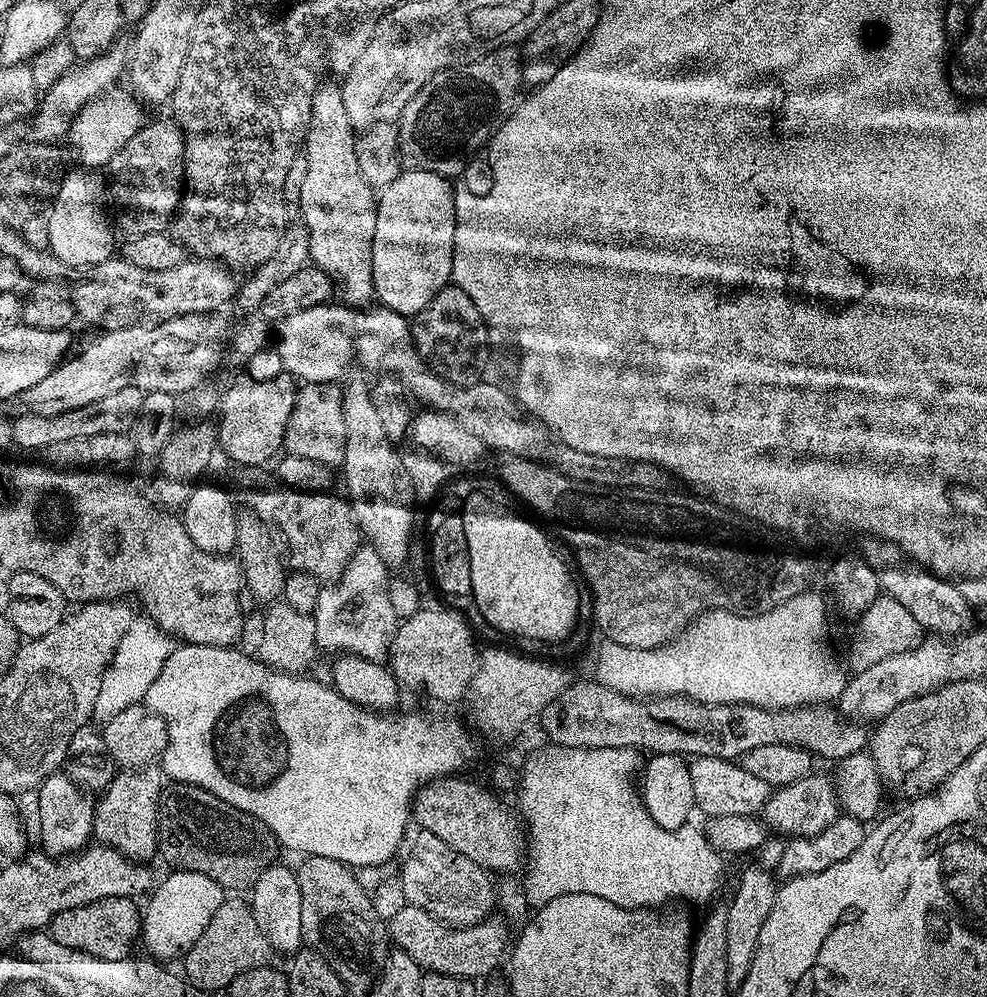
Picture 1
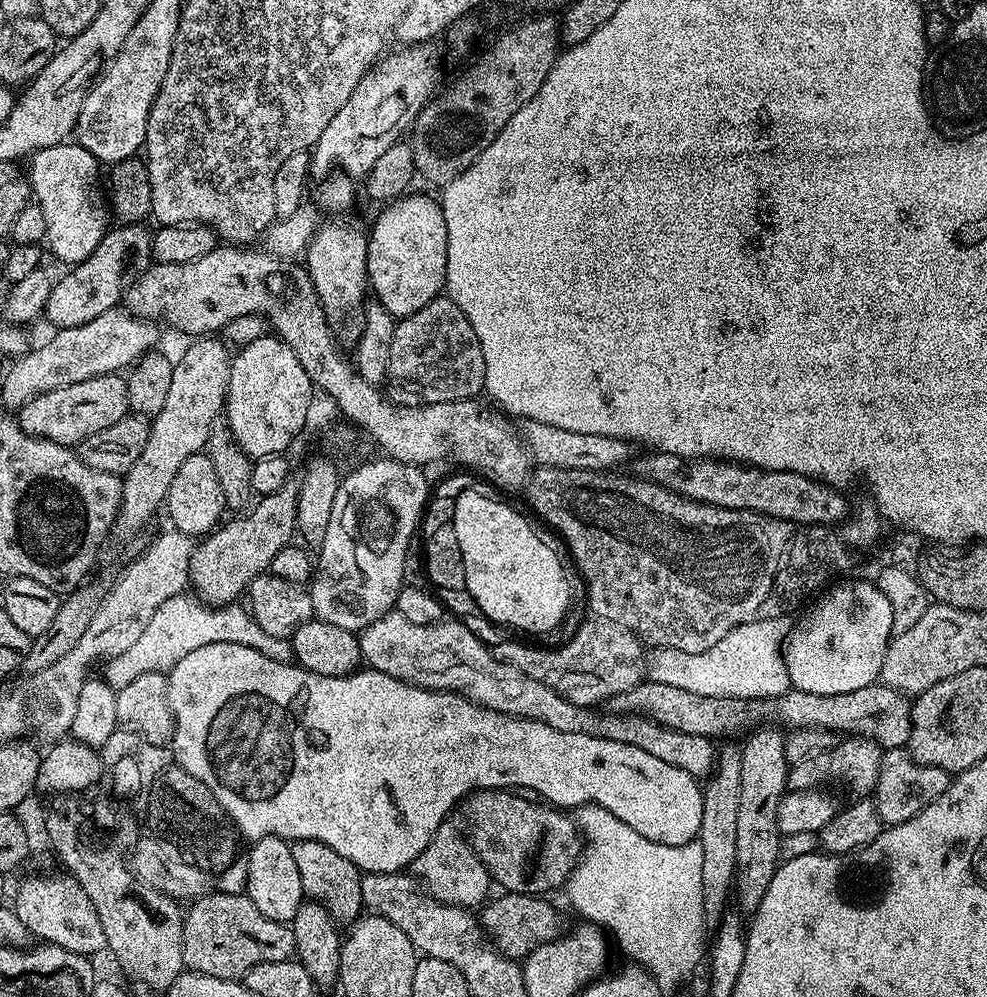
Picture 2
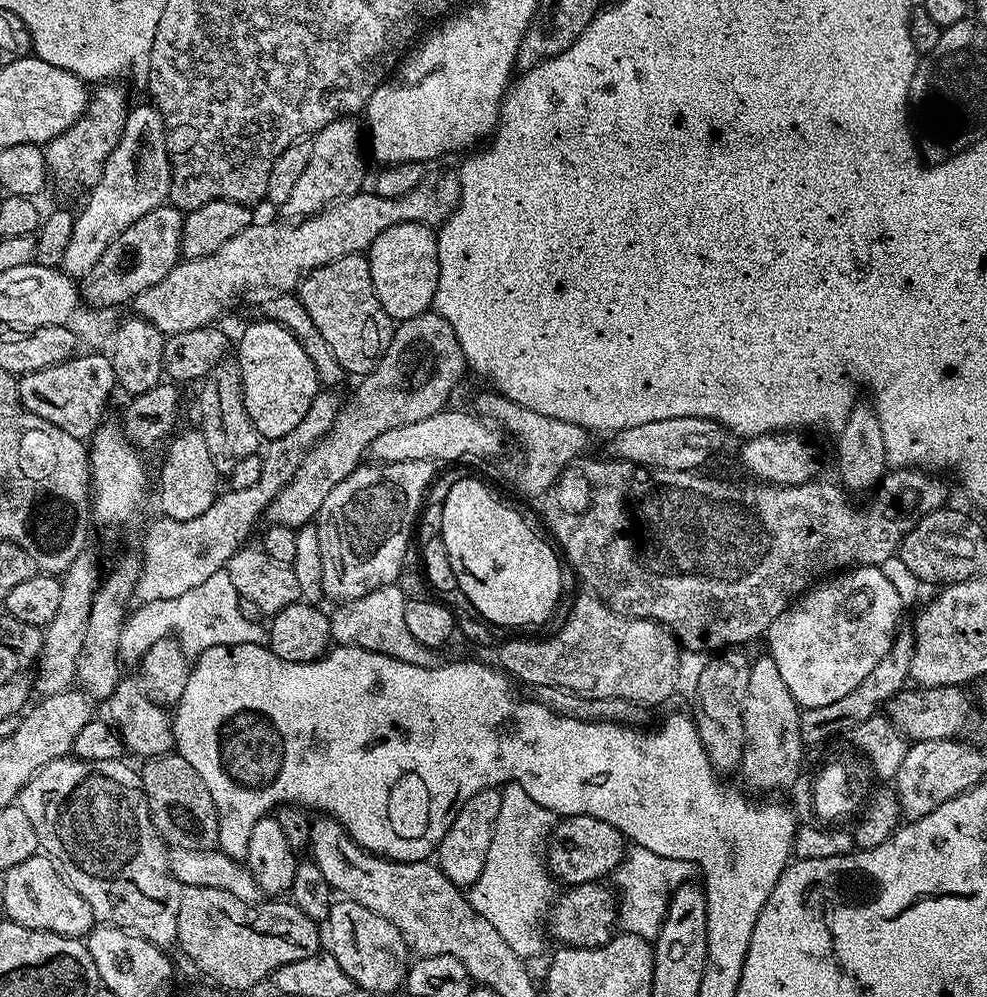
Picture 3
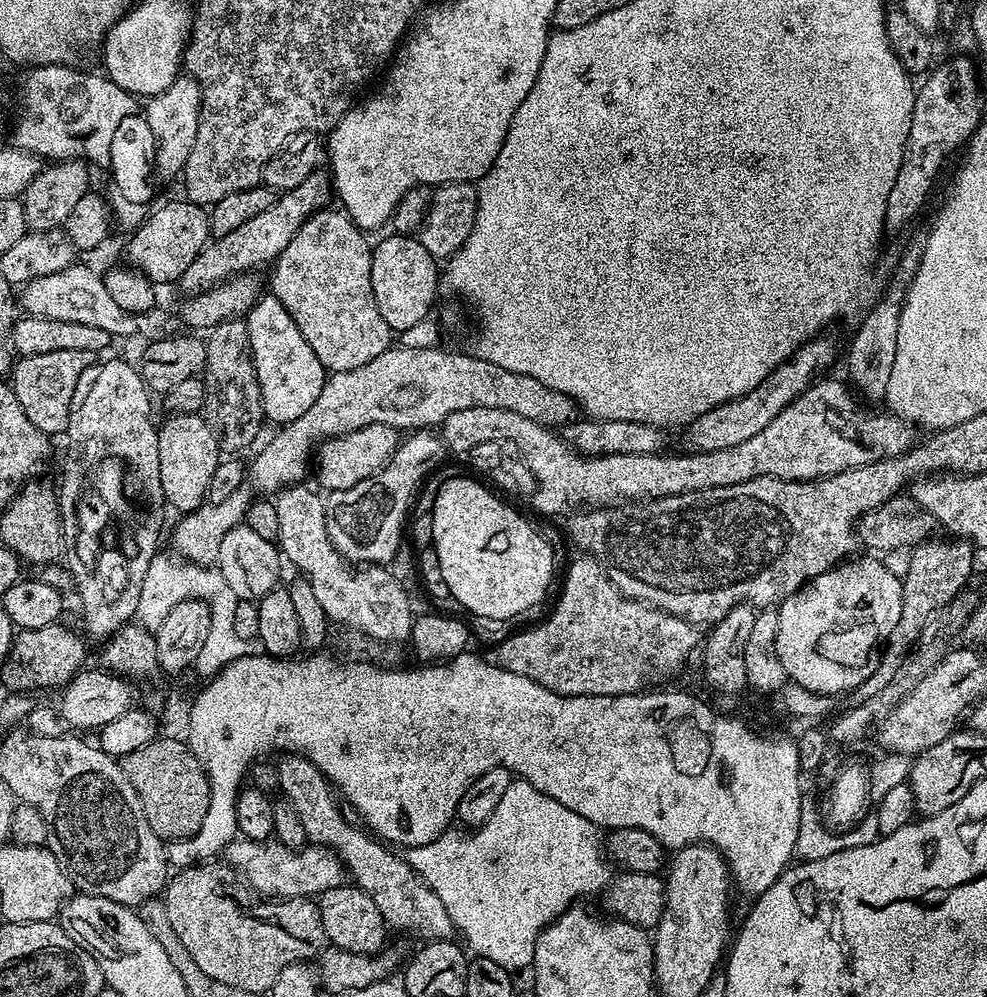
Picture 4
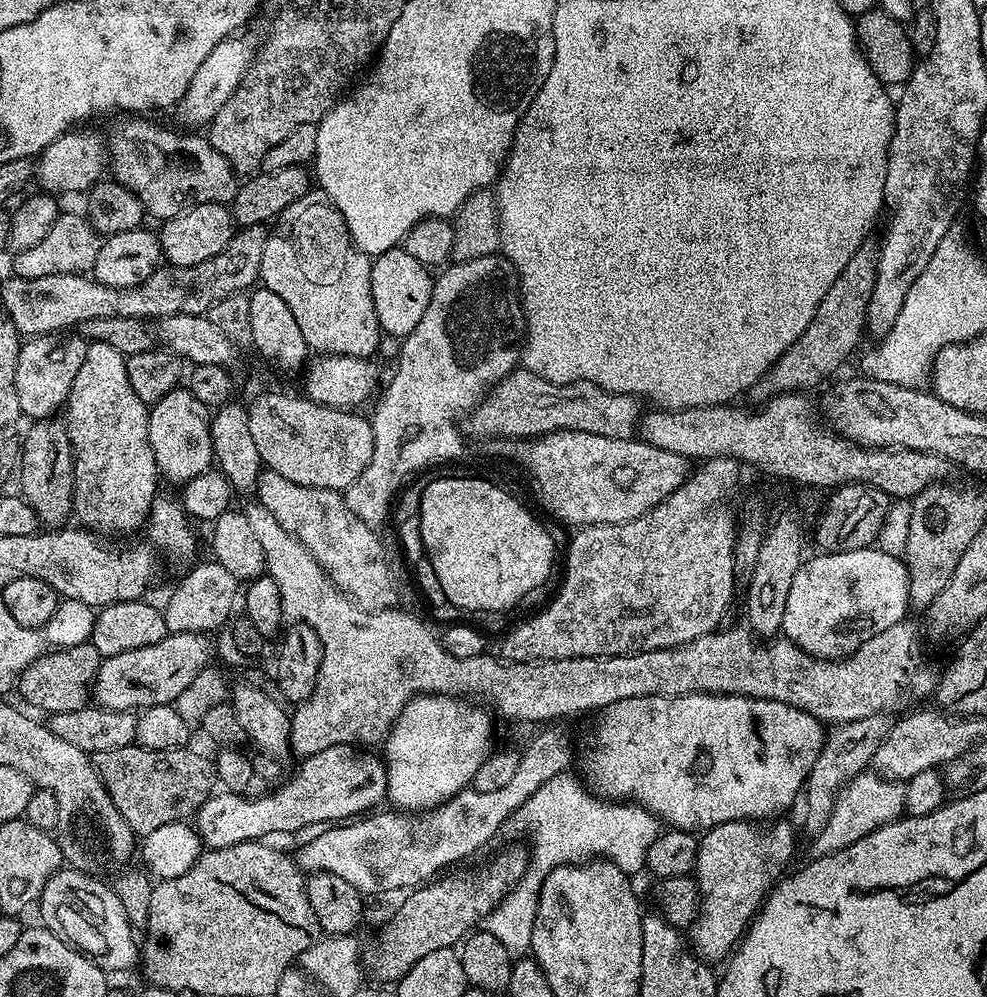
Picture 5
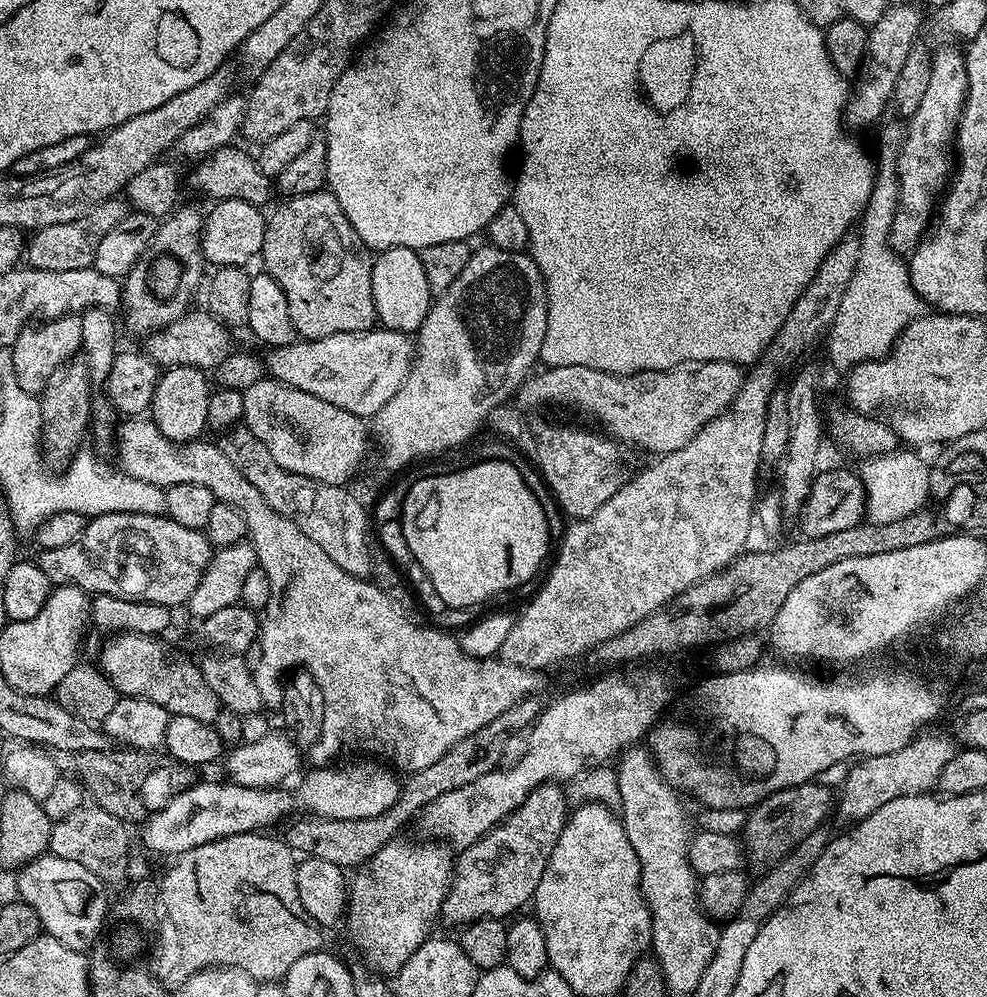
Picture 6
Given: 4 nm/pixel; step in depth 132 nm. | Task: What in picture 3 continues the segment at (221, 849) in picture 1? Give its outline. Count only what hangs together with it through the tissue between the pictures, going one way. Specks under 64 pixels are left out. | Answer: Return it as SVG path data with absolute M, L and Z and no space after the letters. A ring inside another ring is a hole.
M179 754L153 756L143 761L144 768L139 769L140 785L148 799L150 818L154 822L157 834L165 845L190 850L210 850L218 845L218 826L220 819L206 790L206 782L198 778L194 766L186 762Z

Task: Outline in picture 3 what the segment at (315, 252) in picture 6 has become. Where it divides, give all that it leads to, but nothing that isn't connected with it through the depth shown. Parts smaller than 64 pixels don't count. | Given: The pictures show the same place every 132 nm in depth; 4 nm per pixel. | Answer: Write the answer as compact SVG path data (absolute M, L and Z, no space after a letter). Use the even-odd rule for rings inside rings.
M367 255L343 256L316 268L300 281L298 295L310 322L318 326L318 334L322 334L345 373L363 378L374 371L390 346L394 321L378 302Z

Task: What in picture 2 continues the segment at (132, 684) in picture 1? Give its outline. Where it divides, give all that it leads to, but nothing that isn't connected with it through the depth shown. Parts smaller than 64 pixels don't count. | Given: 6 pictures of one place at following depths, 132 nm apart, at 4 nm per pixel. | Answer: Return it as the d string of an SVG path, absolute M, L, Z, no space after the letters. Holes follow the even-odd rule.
M181 594L174 598L166 598L158 610L150 618L146 630L142 630L138 642L130 646L122 654L111 657L103 665L102 678L111 688L119 689L122 686L130 686L134 678L147 672L167 673L186 654L200 649L201 646L210 646L214 642L230 642L250 646L258 650L258 654L266 654L266 658L274 658L274 662L289 663L293 659L292 646L288 640L274 638L258 626L258 622L252 616L247 607L239 608L239 603L233 602L223 606L209 606L203 600L192 594Z

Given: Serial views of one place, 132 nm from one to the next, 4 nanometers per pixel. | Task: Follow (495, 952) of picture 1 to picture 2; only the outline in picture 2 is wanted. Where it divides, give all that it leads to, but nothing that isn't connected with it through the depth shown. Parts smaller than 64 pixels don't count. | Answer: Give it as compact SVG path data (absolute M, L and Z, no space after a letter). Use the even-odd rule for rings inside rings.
M504 892L497 900L489 899L479 909L480 927L502 955L517 962L523 961L525 956L538 950L538 946L553 939L561 931L560 912L550 901L551 899L542 896Z

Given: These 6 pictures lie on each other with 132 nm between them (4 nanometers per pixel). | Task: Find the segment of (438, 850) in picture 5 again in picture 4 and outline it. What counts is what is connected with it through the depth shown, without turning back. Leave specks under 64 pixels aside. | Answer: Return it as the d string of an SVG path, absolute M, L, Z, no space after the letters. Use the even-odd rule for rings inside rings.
M237 838L228 844L226 860L240 873L249 889L260 898L273 900L293 900L299 896L316 898L327 888L341 887L346 880L344 863L336 857L335 852L313 843L295 849L279 842Z

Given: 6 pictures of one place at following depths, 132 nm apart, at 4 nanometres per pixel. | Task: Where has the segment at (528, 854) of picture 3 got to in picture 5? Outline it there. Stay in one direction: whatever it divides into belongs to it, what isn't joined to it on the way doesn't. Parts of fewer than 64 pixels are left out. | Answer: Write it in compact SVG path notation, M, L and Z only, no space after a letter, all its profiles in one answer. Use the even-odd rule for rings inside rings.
M571 773L555 775L515 811L506 825L507 831L514 834L526 833L532 842L529 849L529 864L526 874L515 887L504 896L504 900L484 921L485 929L494 934L494 938L502 942L502 946L514 958L525 957L532 944L534 918L537 916L537 904L540 901L542 882L558 866L568 864L583 864L592 859L603 858L613 861L619 869L629 876L635 876L645 869L645 856L650 846L657 840L662 831L662 822L652 812L631 802L606 801L591 794L591 791Z

